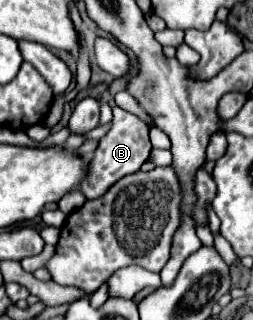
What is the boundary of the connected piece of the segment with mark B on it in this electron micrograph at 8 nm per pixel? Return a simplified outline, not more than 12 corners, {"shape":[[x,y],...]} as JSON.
{"shape":[[114,107],[80,191],[102,197],[150,157],[148,125]]}

